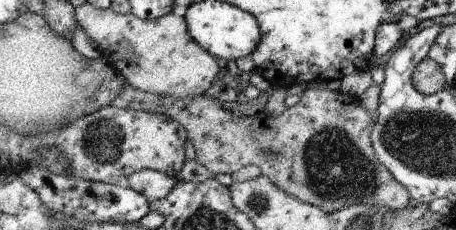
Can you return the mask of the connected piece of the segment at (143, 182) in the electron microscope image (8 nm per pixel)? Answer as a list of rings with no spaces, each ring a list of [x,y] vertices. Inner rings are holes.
[[[151,169],[134,172],[127,178],[129,179],[129,186],[141,191],[153,203],[165,198],[171,192],[176,182],[173,176]]]

